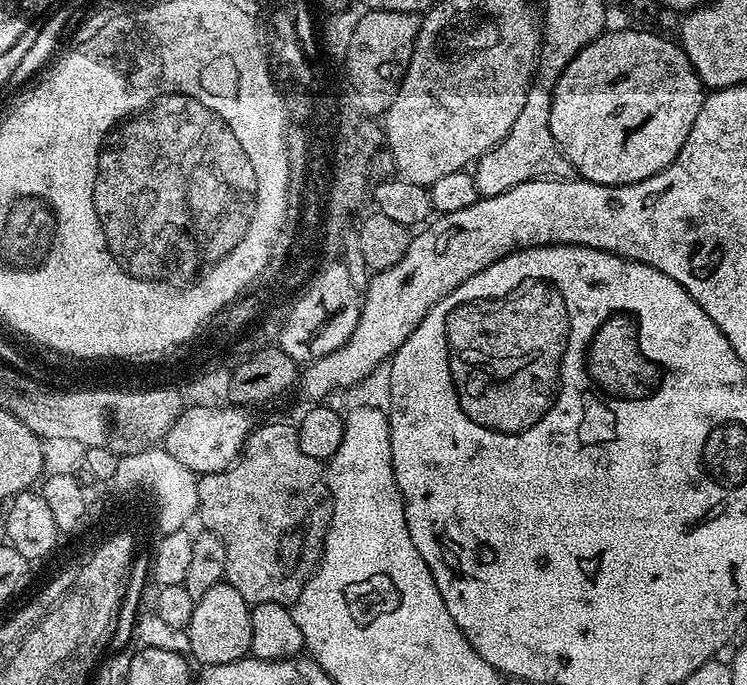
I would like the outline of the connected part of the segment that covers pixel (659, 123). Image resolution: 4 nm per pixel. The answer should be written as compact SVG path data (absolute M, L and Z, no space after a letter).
M632 28L625 32L608 30L587 44L562 70L552 91L550 134L554 134L560 153L571 162L579 179L606 186L637 184L678 158L678 150L682 150L690 126L694 126L694 118L702 110L705 95L704 83L675 39L635 32Z

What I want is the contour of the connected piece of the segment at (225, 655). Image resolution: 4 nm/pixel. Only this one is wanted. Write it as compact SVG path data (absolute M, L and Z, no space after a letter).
M227 582L210 586L202 598L196 600L194 614L187 626L190 638L190 656L200 666L213 664L229 664L235 660L243 660L252 651L250 646L250 614L252 609Z

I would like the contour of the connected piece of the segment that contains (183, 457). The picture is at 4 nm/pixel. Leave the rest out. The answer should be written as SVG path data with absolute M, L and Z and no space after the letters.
M210 403L186 409L164 435L162 446L194 473L221 472L236 461L253 430L254 421L248 412L244 406L213 407Z

